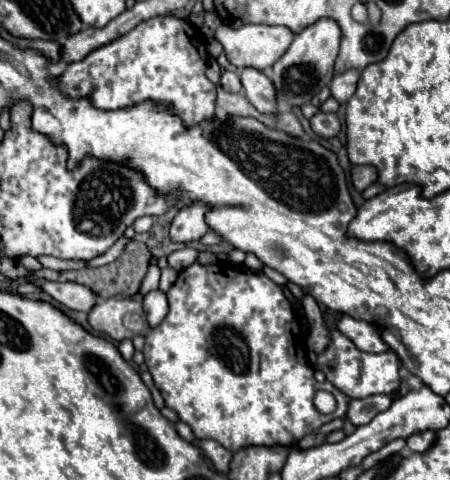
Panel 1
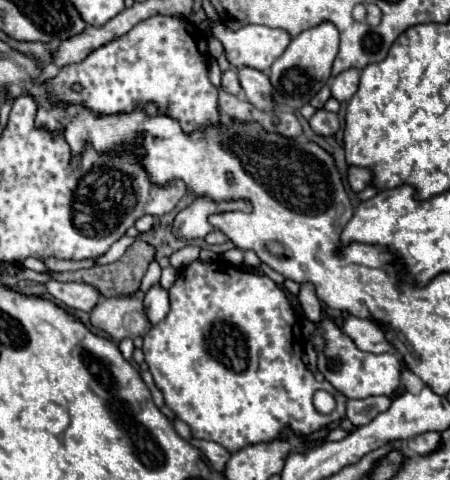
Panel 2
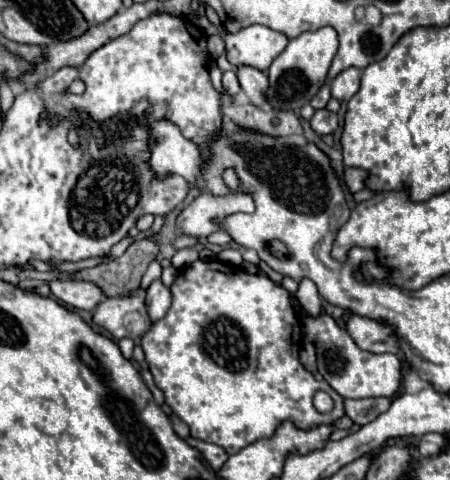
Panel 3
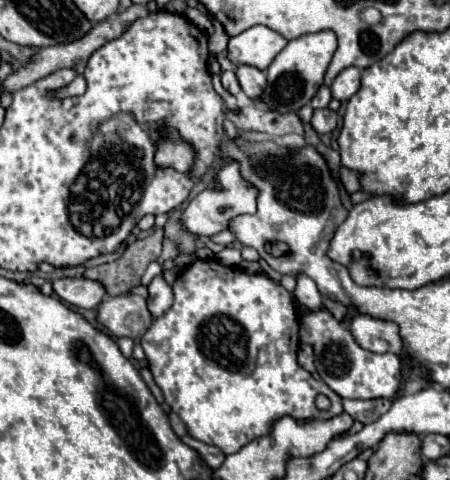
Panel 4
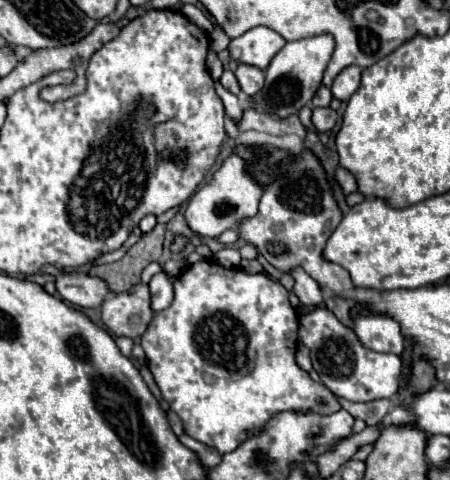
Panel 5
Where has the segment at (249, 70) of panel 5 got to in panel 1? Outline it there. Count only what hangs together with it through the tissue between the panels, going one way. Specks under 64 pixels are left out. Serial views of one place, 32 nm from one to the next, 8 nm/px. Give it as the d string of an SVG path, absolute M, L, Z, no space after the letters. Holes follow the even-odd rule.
M244 68L240 74L244 94L250 100L250 104L264 114L276 114L278 112L278 98L274 84L268 76L264 76L260 70Z

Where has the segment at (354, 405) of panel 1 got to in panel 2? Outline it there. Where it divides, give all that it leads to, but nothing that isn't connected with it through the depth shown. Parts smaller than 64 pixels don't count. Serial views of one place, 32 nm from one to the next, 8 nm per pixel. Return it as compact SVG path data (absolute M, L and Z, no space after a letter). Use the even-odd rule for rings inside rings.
M370 396L364 399L349 399L346 403L346 417L354 426L363 426L372 421L380 412L386 411L390 406L388 396Z

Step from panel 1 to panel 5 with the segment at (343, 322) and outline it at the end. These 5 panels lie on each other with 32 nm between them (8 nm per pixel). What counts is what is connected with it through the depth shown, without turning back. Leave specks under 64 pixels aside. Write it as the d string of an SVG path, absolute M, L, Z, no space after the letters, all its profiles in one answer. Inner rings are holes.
M358 316L352 328L368 350L374 352L392 352L396 356L404 350L404 336L400 332L400 324L386 316Z

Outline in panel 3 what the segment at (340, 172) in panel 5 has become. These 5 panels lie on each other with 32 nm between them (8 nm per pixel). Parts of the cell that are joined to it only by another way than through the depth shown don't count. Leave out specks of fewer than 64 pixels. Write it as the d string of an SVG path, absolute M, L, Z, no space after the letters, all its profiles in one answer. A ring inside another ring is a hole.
M346 168L344 170L344 182L348 186L350 192L358 192L362 190L366 184L366 178L368 178L368 172L366 170L360 170L360 168Z

